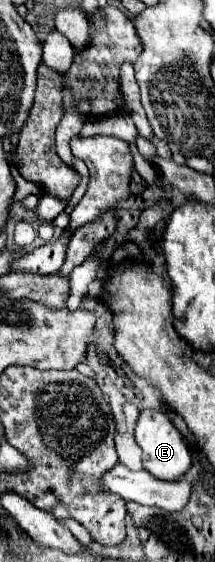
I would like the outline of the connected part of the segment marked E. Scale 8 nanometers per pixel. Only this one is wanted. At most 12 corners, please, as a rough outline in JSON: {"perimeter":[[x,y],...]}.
{"perimeter":[[141,411],[135,439],[143,467],[175,481],[193,463],[163,411]]}

